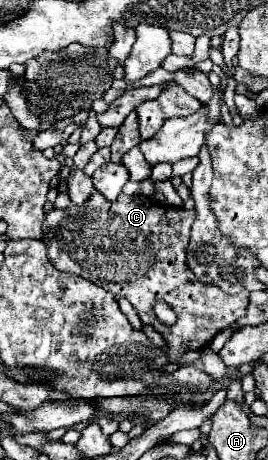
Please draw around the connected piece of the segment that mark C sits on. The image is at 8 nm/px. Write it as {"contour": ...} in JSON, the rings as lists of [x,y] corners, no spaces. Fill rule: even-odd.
{"contour":[[[98,191],[90,195],[90,199],[84,205],[70,205],[68,209],[52,209],[46,215],[44,221],[44,237],[42,241],[48,245],[48,257],[52,265],[56,265],[60,271],[80,275],[106,291],[110,291],[114,297],[124,295],[134,309],[138,311],[144,325],[152,325],[158,333],[162,333],[162,339],[168,345],[168,357],[172,361],[180,359],[188,351],[198,351],[210,345],[216,333],[230,327],[234,321],[246,315],[248,309],[248,291],[228,295],[216,285],[206,285],[196,279],[196,275],[186,265],[186,247],[190,239],[190,227],[194,223],[196,213],[186,211],[182,207],[172,207],[166,203],[160,203],[152,197],[144,195],[122,195],[114,203],[106,201]],[[154,301],[166,301],[174,307],[178,321],[172,327],[164,327],[156,321],[152,305]]]}

